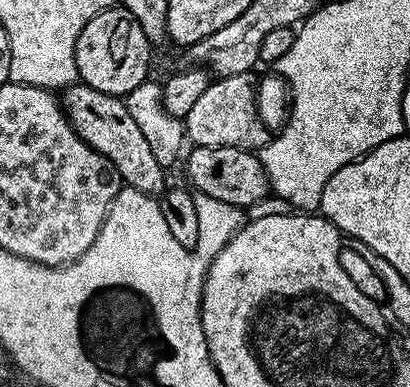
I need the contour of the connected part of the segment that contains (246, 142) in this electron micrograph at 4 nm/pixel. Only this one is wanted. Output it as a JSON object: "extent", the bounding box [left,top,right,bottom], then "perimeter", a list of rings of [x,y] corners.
{"extent":[185,71,269,152],"perimeter":[[[251,71],[216,78],[197,97],[193,109],[189,109],[185,120],[186,138],[196,147],[236,147],[258,152],[269,142],[269,132],[259,120],[255,91],[256,80]]]}

